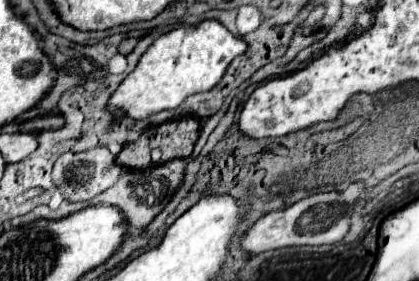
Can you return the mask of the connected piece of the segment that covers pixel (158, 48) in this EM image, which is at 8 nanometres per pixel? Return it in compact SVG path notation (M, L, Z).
M204 20L192 26L178 26L160 36L140 58L138 66L124 78L110 98L110 110L122 108L128 116L144 120L162 110L176 110L188 96L210 92L224 76L230 62L244 54L248 44L226 30L218 20Z

